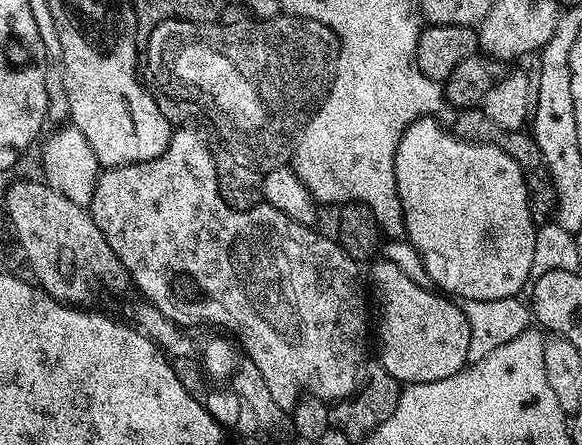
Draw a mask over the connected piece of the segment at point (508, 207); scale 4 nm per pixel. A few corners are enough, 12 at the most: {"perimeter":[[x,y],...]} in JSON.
{"perimeter":[[405,129],[405,238],[457,300],[516,298],[537,226],[510,154]]}

